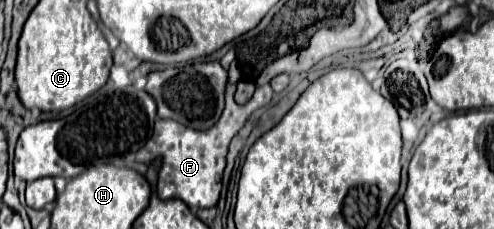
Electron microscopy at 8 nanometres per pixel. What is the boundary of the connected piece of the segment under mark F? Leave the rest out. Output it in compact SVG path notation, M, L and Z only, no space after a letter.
M227 84L225 88L225 108L221 118L211 126L209 130L193 130L187 128L185 124L179 124L175 120L157 120L155 122L155 132L149 138L149 142L137 152L137 160L143 164L151 164L153 160L161 160L161 168L157 174L157 194L161 200L167 198L179 198L183 200L191 210L199 208L211 208L217 204L221 192L221 178L223 178L223 168L225 168L225 156L227 156L227 146L231 138L243 128L245 120L261 106L269 104L273 98L273 90L269 84L261 86L255 90L253 98L239 106L233 100L235 86Z

